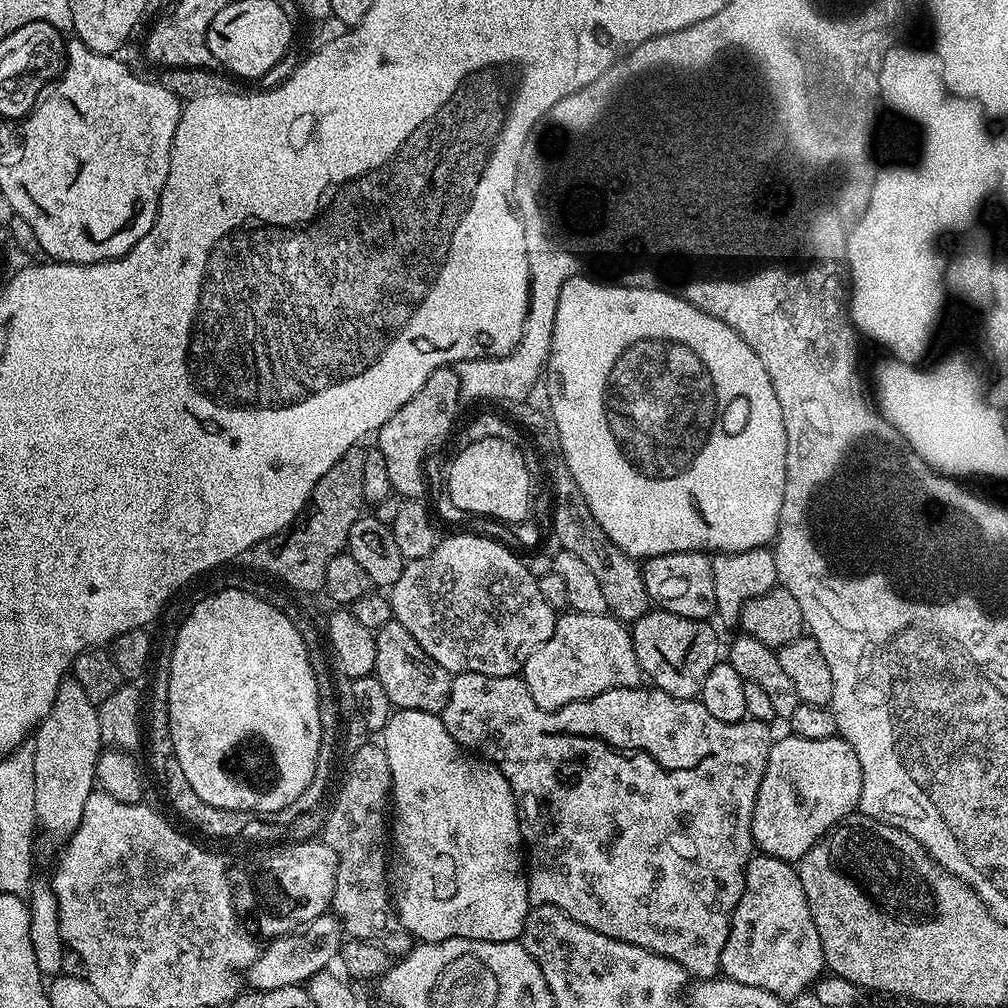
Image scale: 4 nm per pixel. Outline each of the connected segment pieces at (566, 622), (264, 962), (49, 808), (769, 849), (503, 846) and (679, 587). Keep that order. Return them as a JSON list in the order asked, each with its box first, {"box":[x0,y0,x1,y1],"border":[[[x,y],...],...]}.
[{"box":[522,610,642,712],"border":[[[568,610],[557,615],[552,637],[526,658],[522,679],[530,690],[530,698],[534,698],[540,708],[554,712],[567,704],[594,698],[606,690],[637,687],[642,673],[627,623],[611,614],[599,616]]]},{"box":[246,914,346,992],"border":[[[325,914],[310,922],[299,932],[292,932],[288,936],[278,936],[271,941],[269,948],[265,947],[252,967],[247,969],[246,980],[258,992],[278,990],[282,986],[304,986],[313,976],[325,971],[332,959],[341,955],[341,945],[346,940],[346,933],[335,915]]]},{"box":[34,678,102,838],"border":[[[66,678],[58,686],[58,694],[50,714],[34,733],[34,810],[36,823],[52,836],[67,838],[80,825],[82,814],[86,810],[86,798],[97,787],[96,763],[102,751],[100,731],[98,730],[97,705],[86,698],[86,690],[74,678]]]},{"box":[752,734,862,862],"border":[[[785,734],[781,740],[779,737],[773,743],[770,758],[766,762],[766,774],[762,774],[762,786],[758,788],[752,815],[752,843],[765,856],[799,862],[835,825],[859,809],[861,794],[862,766],[858,766],[858,754],[854,754],[851,746],[839,735],[802,738]]]},{"box":[382,710,530,944],"border":[[[422,710],[393,711],[388,717],[388,724],[382,730],[382,747],[390,762],[392,775],[391,803],[396,804],[396,817],[390,820],[390,867],[386,872],[386,883],[390,889],[390,900],[400,921],[400,927],[409,937],[420,942],[433,944],[450,938],[470,938],[482,942],[519,941],[524,934],[524,920],[530,907],[528,902],[528,882],[522,867],[522,837],[520,834],[520,809],[516,807],[516,796],[506,777],[500,773],[495,764],[461,748],[460,743],[448,733],[443,719],[437,713]]]},{"box":[642,552,716,620],"border":[[[671,552],[649,556],[642,571],[648,599],[657,609],[691,620],[708,620],[716,611],[712,561],[702,552]]]}]

